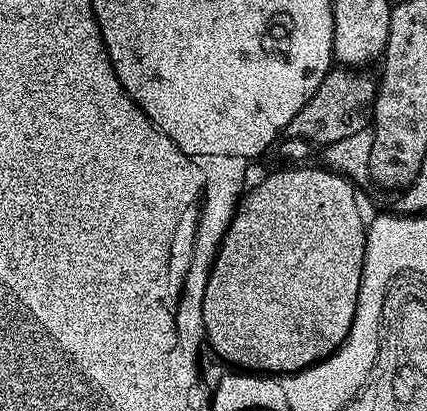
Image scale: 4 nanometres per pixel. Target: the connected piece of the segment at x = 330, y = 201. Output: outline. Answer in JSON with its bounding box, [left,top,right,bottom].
[203,165,367,375]

